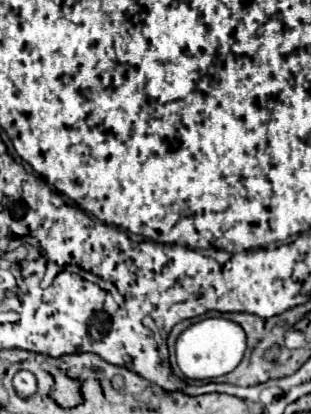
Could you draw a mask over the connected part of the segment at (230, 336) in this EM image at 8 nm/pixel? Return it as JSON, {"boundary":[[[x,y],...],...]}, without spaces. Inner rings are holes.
{"boundary":[[[222,317],[202,319],[190,325],[176,341],[176,361],[190,379],[212,379],[230,373],[242,361],[246,351],[246,333],[234,321]]]}

